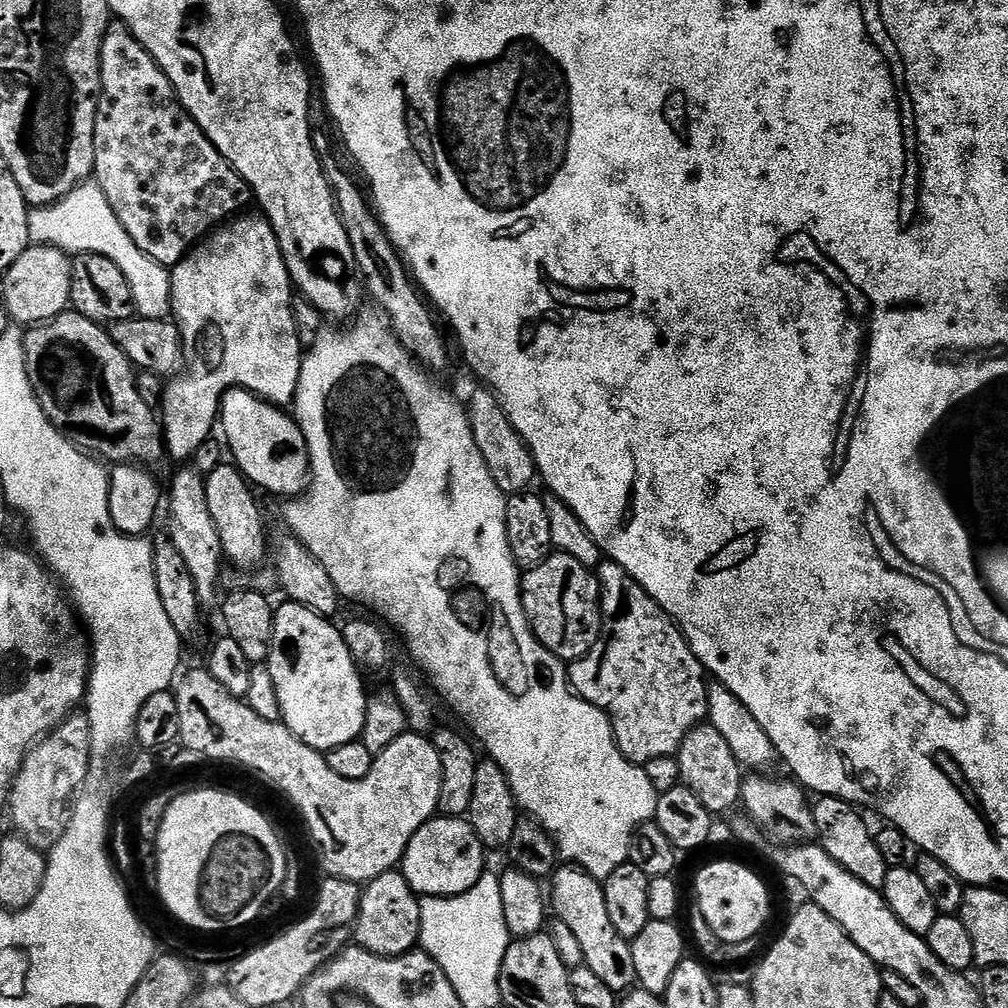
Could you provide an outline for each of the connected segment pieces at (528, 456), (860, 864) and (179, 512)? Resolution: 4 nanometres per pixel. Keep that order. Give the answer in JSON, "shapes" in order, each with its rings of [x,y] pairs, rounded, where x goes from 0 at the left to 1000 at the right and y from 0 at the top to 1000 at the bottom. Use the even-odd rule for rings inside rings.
{"shapes":[[[[472,383],[462,396],[462,408],[466,427],[470,431],[470,438],[482,458],[482,466],[486,466],[486,474],[494,478],[494,486],[504,492],[512,492],[515,488],[525,487],[529,483],[528,475],[533,475],[532,459],[522,438],[510,427],[506,415],[500,409],[496,397],[483,384]]],[[[813,790],[811,795],[805,803],[813,840],[823,847],[823,851],[827,851],[827,855],[831,855],[831,859],[843,863],[851,875],[859,875],[859,879],[870,883],[876,882],[882,859],[871,843],[866,822],[857,818],[856,812],[852,810],[854,807],[846,799],[830,790]]],[[[190,462],[180,464],[183,465],[172,474],[171,481],[165,484],[165,529],[188,565],[192,581],[195,582],[196,594],[199,597],[206,597],[214,591],[214,582],[218,579],[218,559],[221,561],[224,553],[220,546],[220,538],[216,534],[216,522],[212,522],[212,514],[208,514],[208,498],[204,498],[203,473]]]]}

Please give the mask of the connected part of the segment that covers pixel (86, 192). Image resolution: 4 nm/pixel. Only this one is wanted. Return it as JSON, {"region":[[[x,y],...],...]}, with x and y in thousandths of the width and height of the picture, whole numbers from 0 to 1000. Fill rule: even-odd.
{"region":[[[93,181],[79,183],[69,192],[65,192],[56,202],[40,204],[34,210],[34,222],[40,226],[48,226],[47,241],[53,246],[60,246],[68,252],[88,250],[101,252],[101,256],[109,256],[121,272],[125,272],[125,280],[129,280],[129,292],[133,292],[135,313],[139,315],[163,315],[171,309],[170,276],[166,262],[153,260],[149,252],[137,248],[133,236],[125,232],[121,220],[117,220],[117,212],[109,208],[109,200],[105,200],[105,192]]]}

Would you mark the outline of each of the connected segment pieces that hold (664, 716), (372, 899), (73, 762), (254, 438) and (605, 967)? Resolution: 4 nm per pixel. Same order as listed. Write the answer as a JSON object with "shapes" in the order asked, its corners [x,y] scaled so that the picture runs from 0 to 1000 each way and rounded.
{"shapes":[[[[599,558],[590,568],[595,579],[595,627],[583,650],[563,663],[567,686],[603,709],[612,743],[622,754],[638,760],[645,752],[670,750],[684,724],[702,713],[699,665],[671,616],[648,597],[617,561]]],[[[390,863],[375,867],[375,871],[364,874],[357,886],[357,898],[353,908],[351,937],[362,940],[372,948],[398,948],[410,943],[417,936],[418,890],[403,875],[400,864]]],[[[83,708],[68,710],[28,747],[12,778],[8,802],[12,806],[12,817],[16,820],[13,822],[23,833],[30,835],[30,839],[47,847],[56,838],[58,831],[65,827],[73,795],[84,781],[83,773],[89,770],[90,760],[91,725],[87,711]]],[[[228,385],[218,399],[217,424],[222,424],[221,439],[230,447],[229,455],[247,480],[259,489],[271,488],[281,494],[294,494],[308,479],[306,439],[297,421],[281,404],[268,401],[242,385]]],[[[566,855],[553,860],[546,870],[546,876],[548,876],[548,885],[546,881],[547,904],[549,901],[552,904],[551,912],[562,915],[562,920],[569,927],[569,931],[573,931],[573,938],[577,938],[578,959],[589,962],[589,966],[593,966],[593,970],[597,970],[597,974],[601,974],[601,978],[605,978],[605,982],[609,982],[613,986],[622,985],[631,976],[629,946],[626,936],[619,933],[617,927],[613,927],[613,923],[609,923],[609,915],[605,915],[605,906],[601,904],[601,887],[598,876],[590,873],[585,866]]]]}

